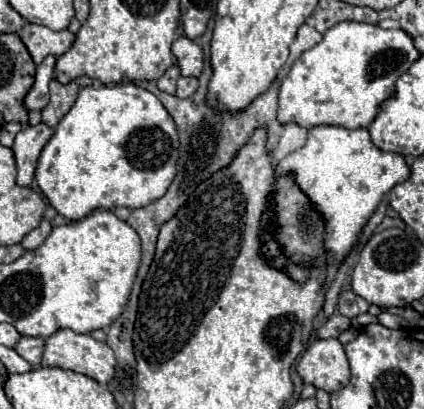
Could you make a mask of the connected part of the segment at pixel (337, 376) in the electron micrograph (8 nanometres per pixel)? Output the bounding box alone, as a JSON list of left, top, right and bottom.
[296,338,350,392]

